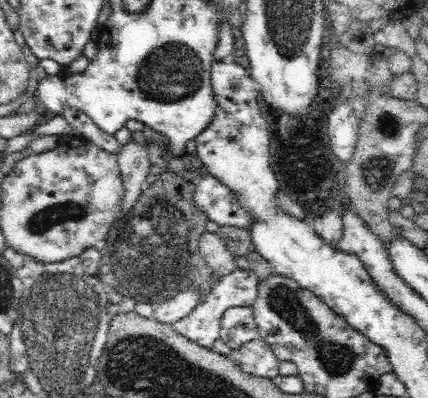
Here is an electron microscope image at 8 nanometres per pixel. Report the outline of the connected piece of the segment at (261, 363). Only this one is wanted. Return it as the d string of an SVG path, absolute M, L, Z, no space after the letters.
M261 338L232 350L231 358L238 367L247 374L274 379L279 374L279 361L273 349Z

